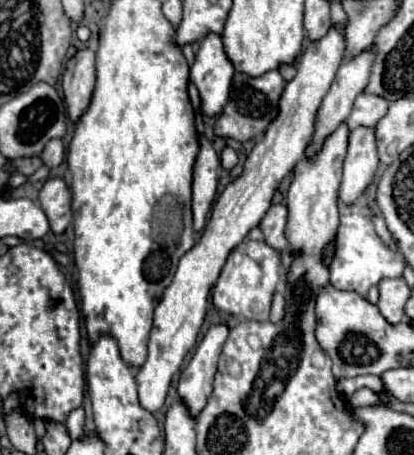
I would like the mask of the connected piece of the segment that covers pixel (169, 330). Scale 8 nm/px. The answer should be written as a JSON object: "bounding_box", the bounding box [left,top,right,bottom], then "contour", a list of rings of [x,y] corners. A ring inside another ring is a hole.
{"bounding_box":[137,28,343,412],"contour":[[[331,28],[325,38],[305,48],[299,58],[295,78],[287,82],[283,90],[279,102],[279,116],[271,122],[265,136],[257,140],[255,148],[243,164],[241,176],[227,184],[227,188],[219,194],[217,204],[211,210],[211,220],[201,234],[201,240],[187,254],[181,256],[175,278],[155,308],[155,324],[149,338],[149,356],[145,364],[137,370],[139,400],[149,412],[157,412],[163,406],[173,374],[181,368],[185,354],[193,348],[199,328],[205,320],[211,286],[217,282],[229,252],[247,236],[249,230],[253,230],[261,222],[263,214],[271,206],[271,198],[279,188],[281,180],[293,172],[299,160],[305,158],[305,148],[313,136],[315,114],[327,90],[331,88],[339,64],[343,62],[343,54],[343,30],[335,28]]]}

